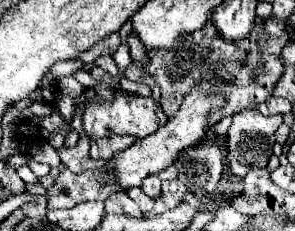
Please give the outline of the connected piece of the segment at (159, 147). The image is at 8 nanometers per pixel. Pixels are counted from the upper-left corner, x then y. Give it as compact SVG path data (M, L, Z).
M193 86L191 92L185 96L179 112L167 120L165 126L161 126L157 132L153 132L151 136L145 136L143 140L137 140L131 148L115 154L109 162L107 162L107 168L115 174L117 182L121 188L131 188L131 186L141 186L141 180L145 176L151 176L151 174L157 174L159 170L175 164L177 156L193 146L193 144L199 144L205 134L207 134L207 116L211 110L215 108L221 108L223 106L223 98L213 98L209 96L207 92L201 90L201 86Z

